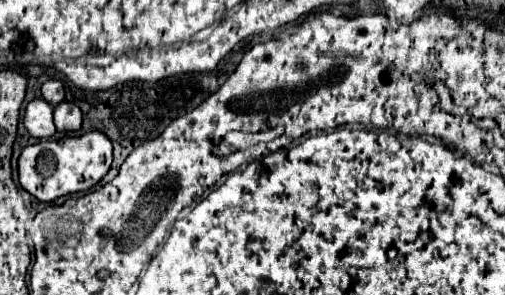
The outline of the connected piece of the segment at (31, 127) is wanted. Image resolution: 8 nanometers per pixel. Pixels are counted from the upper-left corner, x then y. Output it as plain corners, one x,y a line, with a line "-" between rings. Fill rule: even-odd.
34,99
26,105
24,111
24,125
34,139
50,139
56,133
54,121
52,121
52,105
46,105
42,99

